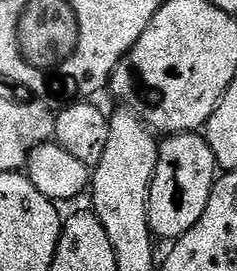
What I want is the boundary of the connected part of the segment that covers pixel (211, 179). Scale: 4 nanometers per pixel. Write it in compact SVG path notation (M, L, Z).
M202 133L172 134L162 139L155 175L147 201L147 219L156 239L180 238L201 220L205 204L209 204L211 189L217 181L215 157Z

